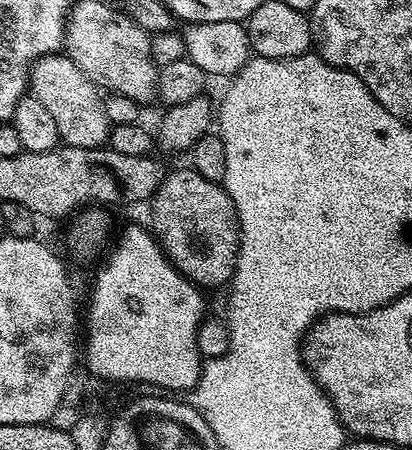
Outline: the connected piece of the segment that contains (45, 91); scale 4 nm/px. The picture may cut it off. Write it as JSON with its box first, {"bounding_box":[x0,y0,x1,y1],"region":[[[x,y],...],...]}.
{"bounding_box":[28,52,110,150],"region":[[[57,52],[37,59],[28,71],[28,85],[31,97],[50,111],[63,145],[94,150],[107,143],[110,123],[104,107],[105,95],[67,54]]]}

